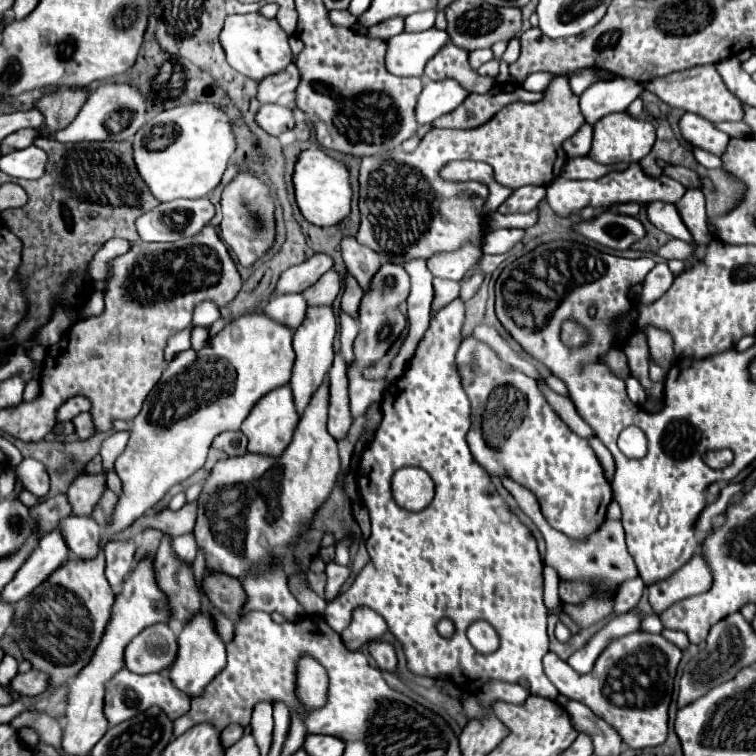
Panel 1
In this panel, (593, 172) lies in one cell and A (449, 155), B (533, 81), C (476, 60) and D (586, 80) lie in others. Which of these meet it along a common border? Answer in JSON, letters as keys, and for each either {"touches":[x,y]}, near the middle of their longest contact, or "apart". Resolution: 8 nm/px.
{"A":{"touches":[563,167]},"B":"apart","C":"apart","D":"apart"}

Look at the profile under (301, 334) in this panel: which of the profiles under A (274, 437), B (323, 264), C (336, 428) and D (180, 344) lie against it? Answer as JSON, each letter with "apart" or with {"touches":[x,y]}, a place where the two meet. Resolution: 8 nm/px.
{"A":{"touches":[294,400]},"B":"apart","C":{"touches":[330,367]},"D":"apart"}

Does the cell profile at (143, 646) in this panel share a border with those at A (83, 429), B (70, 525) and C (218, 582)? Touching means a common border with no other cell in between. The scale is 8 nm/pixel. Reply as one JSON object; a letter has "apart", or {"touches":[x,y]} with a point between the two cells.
{"A":"apart","B":"apart","C":"apart"}

